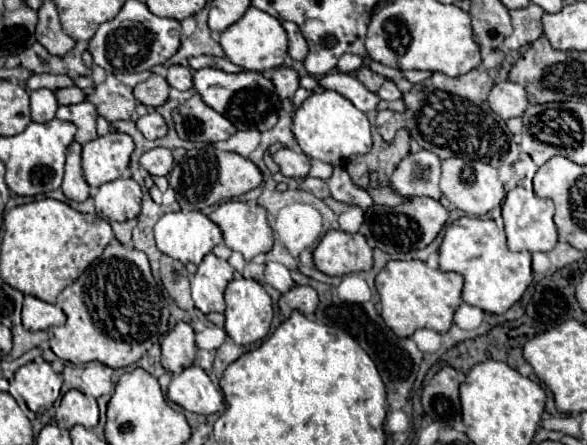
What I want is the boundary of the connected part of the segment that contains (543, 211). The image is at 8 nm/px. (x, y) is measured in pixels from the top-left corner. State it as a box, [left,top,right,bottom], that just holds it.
[503,188,557,252]

